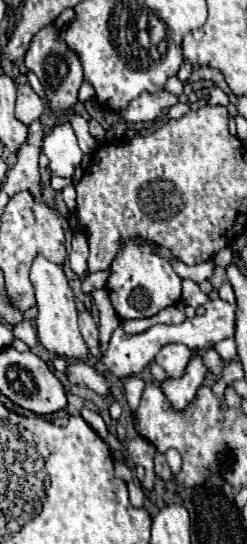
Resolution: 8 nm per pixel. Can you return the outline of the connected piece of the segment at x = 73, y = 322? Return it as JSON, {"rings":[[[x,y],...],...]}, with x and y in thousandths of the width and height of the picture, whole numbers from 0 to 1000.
{"rings":[[[158,469],[158,472],[142,472],[134,491],[126,491],[126,520],[142,528],[150,568],[158,568],[142,590],[150,590],[150,619],[158,619],[166,634],[198,649],[223,649],[231,656],[344,664],[360,645],[352,645],[352,634],[312,601],[312,564],[304,564],[296,535],[279,528],[279,517],[271,517],[255,494]]]}

